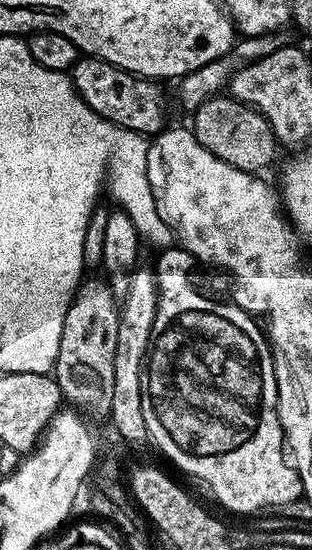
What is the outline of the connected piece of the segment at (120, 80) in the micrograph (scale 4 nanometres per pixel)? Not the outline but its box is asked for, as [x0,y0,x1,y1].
[71,57,166,137]

